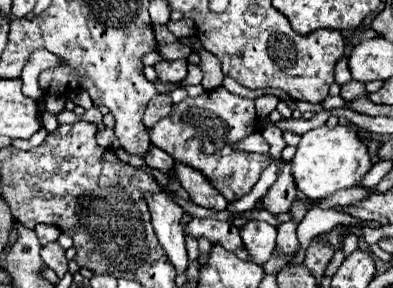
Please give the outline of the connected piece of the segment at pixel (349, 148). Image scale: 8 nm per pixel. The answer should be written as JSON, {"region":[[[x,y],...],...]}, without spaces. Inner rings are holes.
{"region":[[[340,124],[336,128],[320,126],[302,134],[302,140],[294,158],[290,160],[290,166],[296,188],[310,200],[326,198],[328,194],[340,188],[352,188],[372,168],[368,148],[360,142],[354,130]]]}

